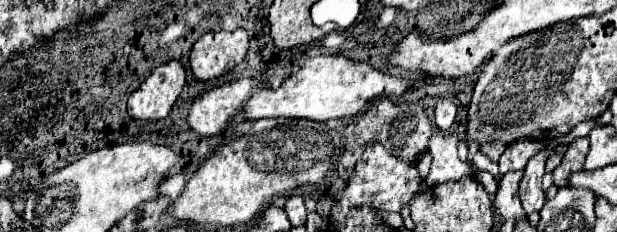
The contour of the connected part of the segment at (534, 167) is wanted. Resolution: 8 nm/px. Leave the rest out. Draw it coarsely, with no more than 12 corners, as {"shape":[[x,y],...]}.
{"shape":[[560,142],[528,160],[518,184],[526,214],[538,212],[546,198],[542,192],[544,164]]}

